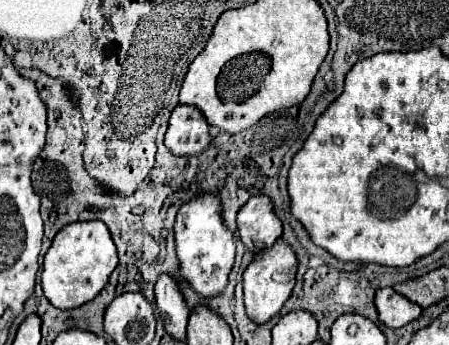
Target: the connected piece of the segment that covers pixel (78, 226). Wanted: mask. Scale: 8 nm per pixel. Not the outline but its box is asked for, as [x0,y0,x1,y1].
[43,221,117,309]

